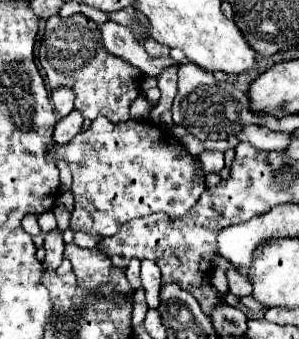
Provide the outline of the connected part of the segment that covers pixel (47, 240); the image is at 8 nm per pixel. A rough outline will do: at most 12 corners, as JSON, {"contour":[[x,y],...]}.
{"contour":[[46,233],[44,265],[56,271],[62,263],[62,233]]}

